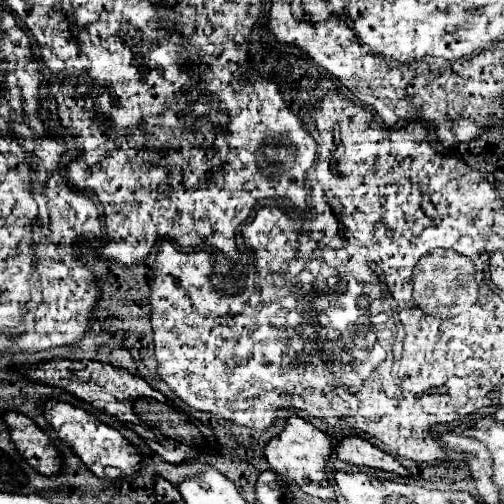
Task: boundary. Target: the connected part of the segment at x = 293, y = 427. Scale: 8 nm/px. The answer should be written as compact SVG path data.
M291 416L285 430L281 432L281 438L273 438L267 442L265 456L267 456L267 462L271 464L271 468L279 476L297 482L305 494L323 498L323 500L329 498L329 502L333 502L335 490L333 490L333 486L327 484L327 462L333 454L335 444L337 444L335 438L331 438L325 432L321 432L319 428L315 428L311 422L307 422L299 416Z

